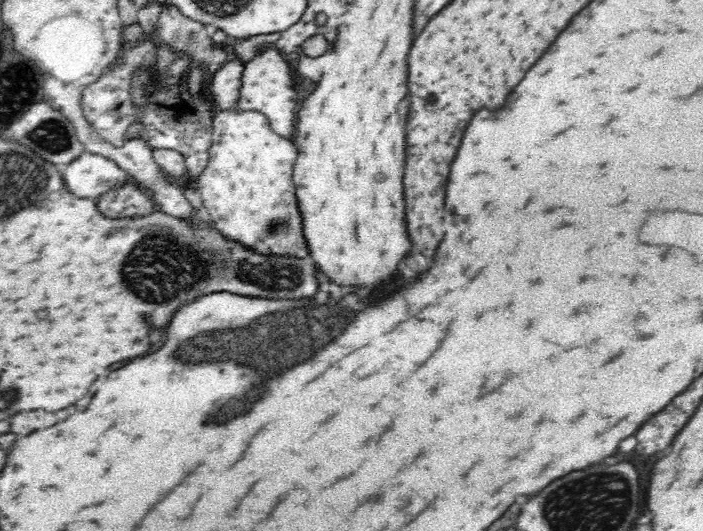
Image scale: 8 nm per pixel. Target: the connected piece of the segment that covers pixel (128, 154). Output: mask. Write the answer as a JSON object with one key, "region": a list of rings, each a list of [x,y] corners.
{"region":[[[70,118],[70,120],[78,128],[80,140],[86,145],[87,150],[116,161],[128,173],[132,182],[148,194],[155,206],[172,216],[188,216],[190,214],[192,204],[180,193],[180,189],[172,181],[171,176],[165,173],[156,163],[153,150],[148,149],[142,139],[130,139],[126,141],[124,146],[115,147],[113,144],[106,142],[99,134],[94,134],[92,128],[88,128],[88,122],[84,118]]]}

